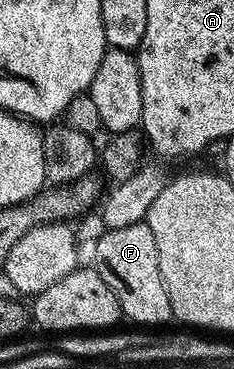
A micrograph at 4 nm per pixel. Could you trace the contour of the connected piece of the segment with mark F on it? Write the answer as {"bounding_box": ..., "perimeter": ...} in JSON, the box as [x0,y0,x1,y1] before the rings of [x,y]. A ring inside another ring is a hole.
{"bounding_box":[93,222,171,329],"perimeter":[[[146,222],[124,225],[124,229],[106,229],[101,232],[94,247],[93,270],[112,289],[118,302],[118,310],[134,323],[143,323],[143,328],[154,329],[161,323],[171,322],[168,289],[160,277],[160,261],[156,253],[156,237]]]}

